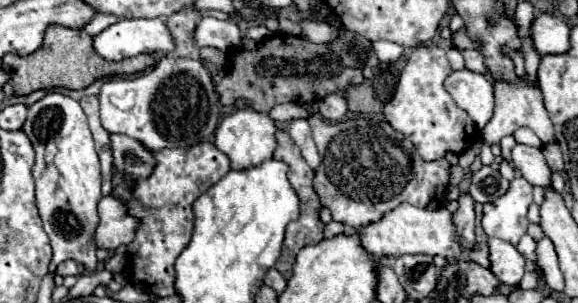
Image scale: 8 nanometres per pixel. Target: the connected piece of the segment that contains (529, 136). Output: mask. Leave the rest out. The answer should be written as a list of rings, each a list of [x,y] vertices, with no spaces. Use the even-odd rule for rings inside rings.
[[[520,127],[520,129],[516,129],[516,131],[514,131],[514,139],[516,139],[518,143],[524,143],[524,145],[542,147],[542,141],[538,141],[536,133],[534,133],[532,129],[528,129],[528,127]]]

